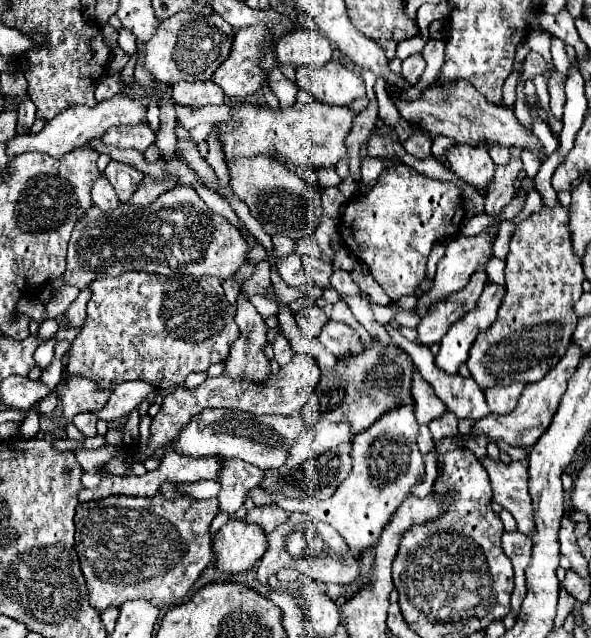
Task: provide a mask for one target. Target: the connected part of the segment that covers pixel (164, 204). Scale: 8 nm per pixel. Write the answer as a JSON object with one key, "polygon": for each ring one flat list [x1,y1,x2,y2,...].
{"polygon":[[177,186,159,196,151,206,131,206,121,202,107,214,97,206,91,206,91,210,79,218,75,232,71,234,67,270,51,286,53,292,63,282,85,288,87,276,91,284,95,278,135,270,167,278,175,274,193,274,227,280,247,260,247,252,247,240,227,218,211,212,191,186]]}

